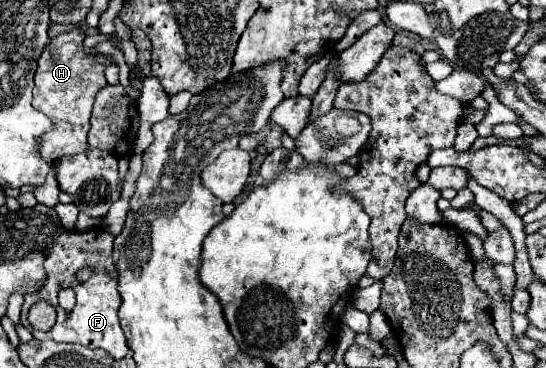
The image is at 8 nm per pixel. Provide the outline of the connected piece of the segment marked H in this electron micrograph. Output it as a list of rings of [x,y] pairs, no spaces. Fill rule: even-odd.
[[[80,28],[60,34],[48,44],[48,48],[44,48],[38,60],[32,104],[36,110],[50,116],[54,122],[54,130],[48,132],[40,144],[40,154],[46,162],[56,162],[62,156],[80,154],[86,150],[92,104],[96,92],[106,86],[104,64],[90,58],[90,54],[84,50],[82,40],[84,40],[84,32]]]

